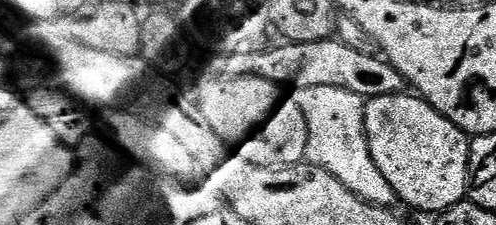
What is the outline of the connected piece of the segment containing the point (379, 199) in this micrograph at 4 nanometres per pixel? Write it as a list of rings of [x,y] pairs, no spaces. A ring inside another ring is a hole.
[[[298,88],[293,94],[297,108],[305,116],[307,125],[307,157],[306,161],[317,168],[325,168],[329,176],[337,176],[353,196],[359,196],[363,202],[374,206],[386,206],[388,208],[396,205],[397,199],[389,180],[381,176],[381,172],[373,164],[373,156],[369,152],[369,140],[365,132],[365,108],[367,103],[357,92],[349,92],[345,88]]]

